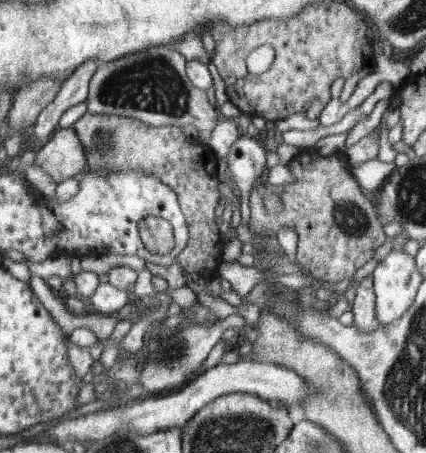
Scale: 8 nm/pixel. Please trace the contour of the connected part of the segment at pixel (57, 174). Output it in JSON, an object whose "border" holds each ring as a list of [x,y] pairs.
{"border":[[[60,127],[47,143],[41,145],[39,149],[37,149],[33,163],[36,164],[36,166],[41,166],[44,172],[46,172],[56,184],[60,184],[60,182],[64,182],[66,178],[78,176],[85,169],[86,154],[86,150],[84,150],[84,146],[82,146],[78,134],[74,132],[74,128]]]}

